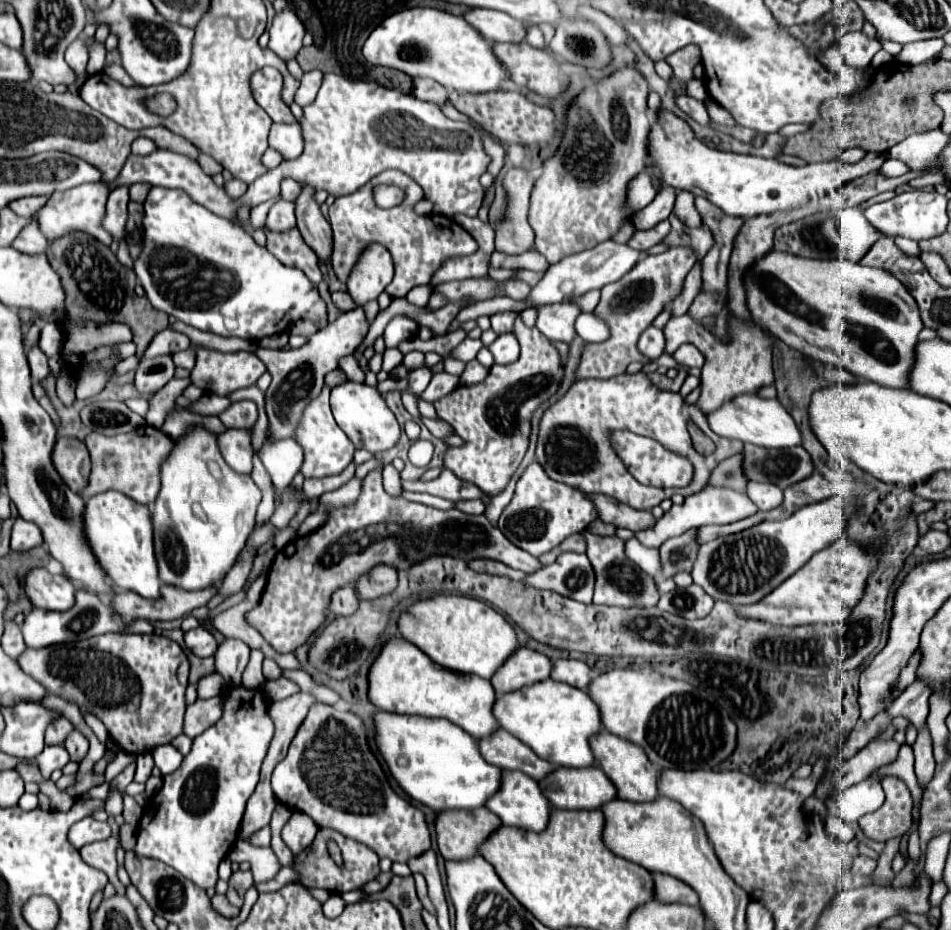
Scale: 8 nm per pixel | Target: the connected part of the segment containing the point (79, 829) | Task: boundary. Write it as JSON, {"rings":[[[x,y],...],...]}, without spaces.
{"rings":[[[83,818],[79,822],[75,822],[69,828],[69,842],[79,850],[85,844],[91,844],[95,840],[105,840],[111,836],[111,826],[107,822],[97,822],[93,818]]]}

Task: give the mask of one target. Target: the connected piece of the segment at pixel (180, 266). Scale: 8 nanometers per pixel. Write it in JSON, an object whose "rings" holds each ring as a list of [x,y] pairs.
{"rings":[[[149,190],[141,234],[145,240],[143,252],[135,260],[135,274],[145,288],[151,306],[197,330],[259,342],[267,336],[289,332],[289,326],[301,318],[311,318],[319,328],[327,324],[325,302],[301,270],[281,264],[267,248],[257,246],[237,224],[215,216],[205,206],[193,202],[183,190]]]}

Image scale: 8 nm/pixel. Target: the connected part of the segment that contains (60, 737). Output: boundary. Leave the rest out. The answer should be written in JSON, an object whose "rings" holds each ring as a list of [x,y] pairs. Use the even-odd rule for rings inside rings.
{"rings":[[[63,716],[53,718],[53,722],[47,726],[47,732],[45,732],[45,744],[61,744],[71,730],[73,730],[73,724],[67,718]]]}

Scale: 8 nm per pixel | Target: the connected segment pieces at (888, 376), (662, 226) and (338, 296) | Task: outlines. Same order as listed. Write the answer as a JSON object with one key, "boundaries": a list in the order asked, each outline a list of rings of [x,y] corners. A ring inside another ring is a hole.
{"boundaries":[[[[769,252],[745,272],[743,280],[751,318],[765,330],[779,336],[787,346],[817,362],[845,368],[861,380],[889,388],[909,388],[909,376],[915,364],[915,348],[919,344],[923,322],[919,318],[917,302],[893,274],[847,260],[809,260],[793,254]]],[[[663,220],[663,222],[659,222],[659,224],[657,224],[655,228],[651,228],[651,230],[637,230],[627,244],[629,244],[631,248],[635,248],[635,250],[649,250],[651,246],[659,244],[659,242],[669,234],[669,230],[671,230],[669,220]]],[[[333,292],[331,298],[333,298],[333,304],[335,304],[339,310],[343,310],[343,312],[355,308],[355,302],[351,300],[351,296],[349,296],[347,292]]]]}

